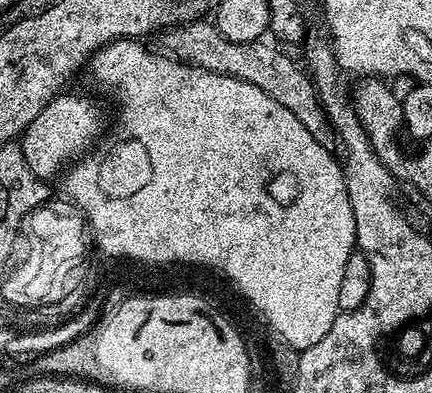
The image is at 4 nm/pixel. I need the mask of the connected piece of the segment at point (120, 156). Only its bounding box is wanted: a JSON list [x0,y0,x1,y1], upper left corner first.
[62,38,357,350]

